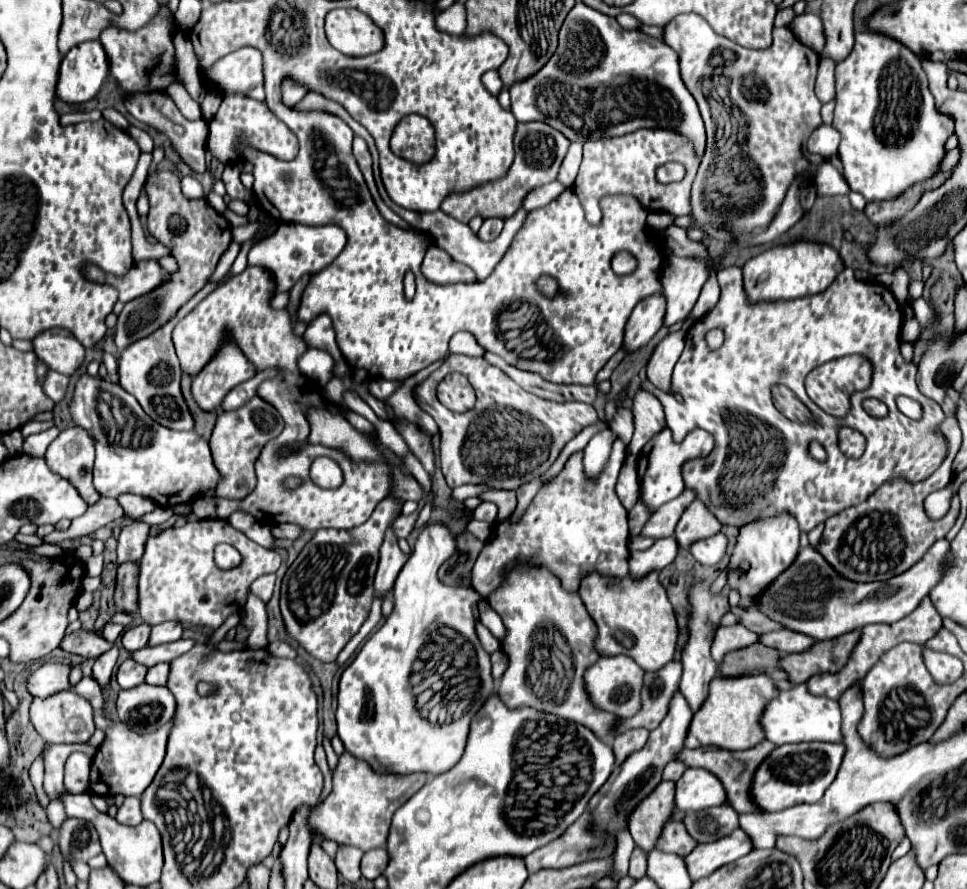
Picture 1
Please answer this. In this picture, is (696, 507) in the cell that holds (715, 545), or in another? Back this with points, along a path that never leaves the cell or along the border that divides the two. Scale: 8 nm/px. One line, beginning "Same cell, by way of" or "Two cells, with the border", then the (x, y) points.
Two cells, with the border (688, 549), (694, 545), (694, 542), (699, 542), (704, 540), (704, 538), (709, 538), (721, 532)

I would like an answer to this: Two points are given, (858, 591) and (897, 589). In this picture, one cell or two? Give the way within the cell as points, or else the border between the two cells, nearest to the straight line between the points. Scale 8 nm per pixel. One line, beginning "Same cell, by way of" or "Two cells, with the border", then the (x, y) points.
Same cell, by way of (884, 589)

